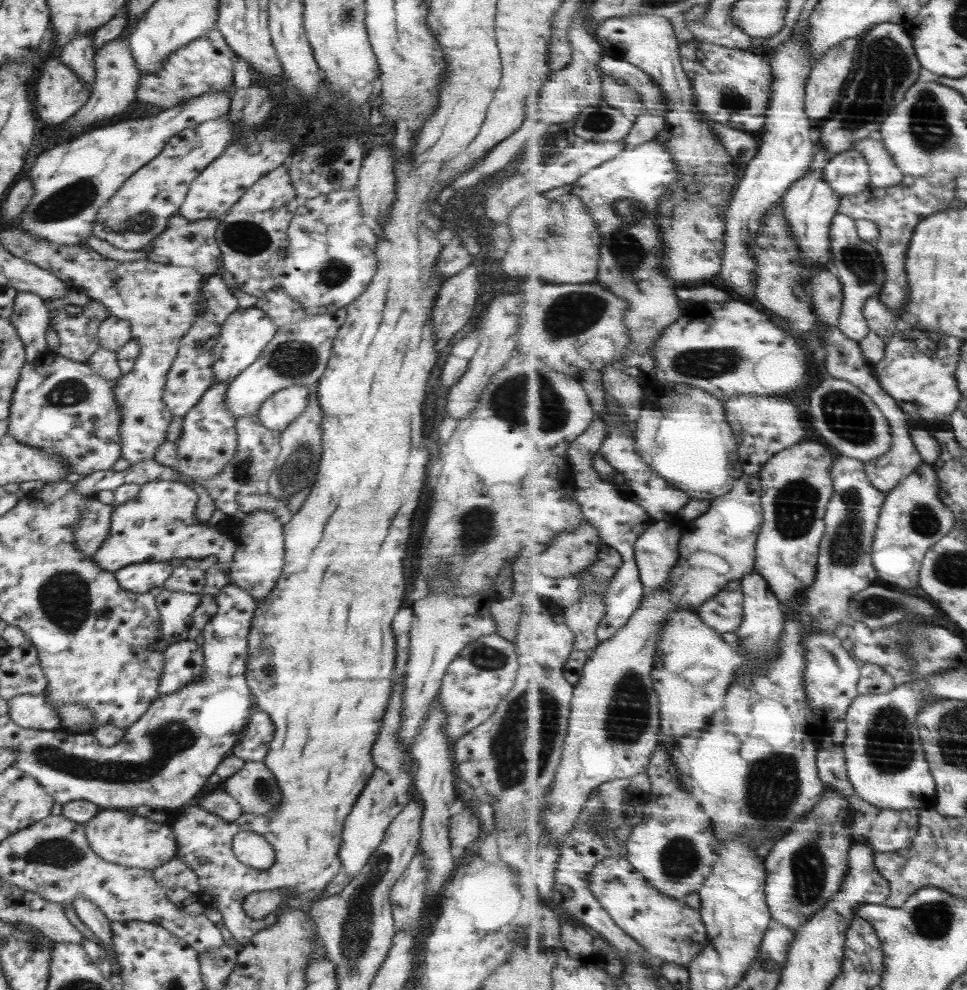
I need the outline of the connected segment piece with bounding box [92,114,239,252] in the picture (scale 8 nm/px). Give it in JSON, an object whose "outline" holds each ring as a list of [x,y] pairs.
{"outline":[[[231,115],[226,119],[215,118],[206,122],[194,125],[192,128],[182,129],[174,135],[148,164],[138,169],[130,178],[127,178],[122,186],[116,191],[112,198],[108,199],[98,212],[96,221],[93,223],[92,235],[100,240],[108,242],[117,249],[125,251],[142,251],[144,247],[150,245],[156,236],[166,231],[168,218],[176,214],[181,208],[187,195],[190,183],[204,170],[214,159],[222,154],[223,150],[231,144],[232,134],[239,133],[235,122],[231,120]]]}

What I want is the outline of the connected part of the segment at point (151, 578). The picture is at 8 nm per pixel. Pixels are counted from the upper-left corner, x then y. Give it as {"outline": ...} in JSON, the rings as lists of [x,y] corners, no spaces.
{"outline":[[[169,561],[136,562],[117,570],[115,577],[118,584],[127,591],[148,593],[156,586],[162,587],[173,568]]]}

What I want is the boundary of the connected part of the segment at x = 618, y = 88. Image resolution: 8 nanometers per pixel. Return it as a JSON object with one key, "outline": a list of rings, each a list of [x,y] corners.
{"outline":[[[613,74],[603,75],[603,92],[611,105],[622,109],[634,121],[646,111],[640,92]]]}

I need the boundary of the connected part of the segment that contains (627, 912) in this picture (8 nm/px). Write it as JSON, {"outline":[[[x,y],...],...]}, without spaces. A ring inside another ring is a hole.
{"outline":[[[616,855],[598,863],[592,874],[591,888],[613,919],[650,955],[688,968],[712,942],[701,911],[686,899],[668,896],[650,884],[645,873],[635,869],[628,857]]]}

